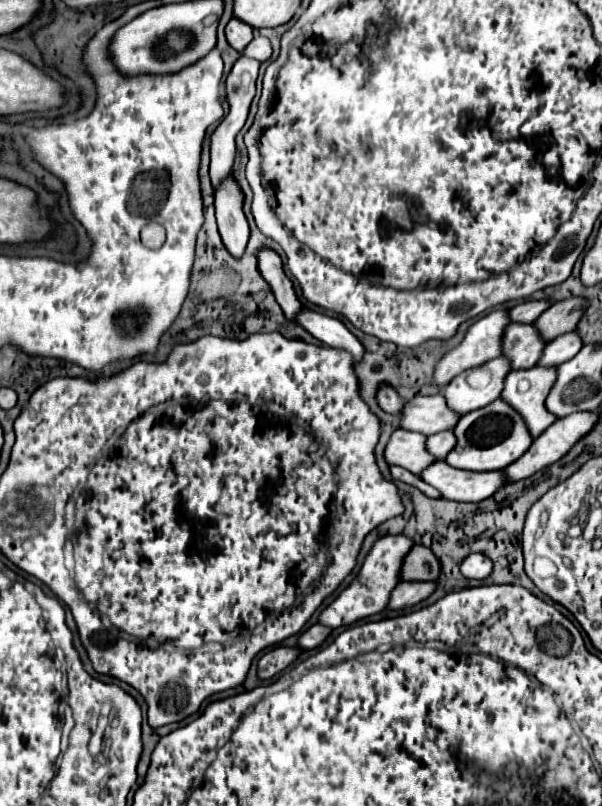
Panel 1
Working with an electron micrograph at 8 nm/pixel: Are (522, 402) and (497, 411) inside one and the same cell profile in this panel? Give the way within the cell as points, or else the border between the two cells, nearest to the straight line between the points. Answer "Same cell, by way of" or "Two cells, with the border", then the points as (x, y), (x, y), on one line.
Two cells, with the border (500, 397), (523, 417), (529, 429), (529, 434), (534, 439)

